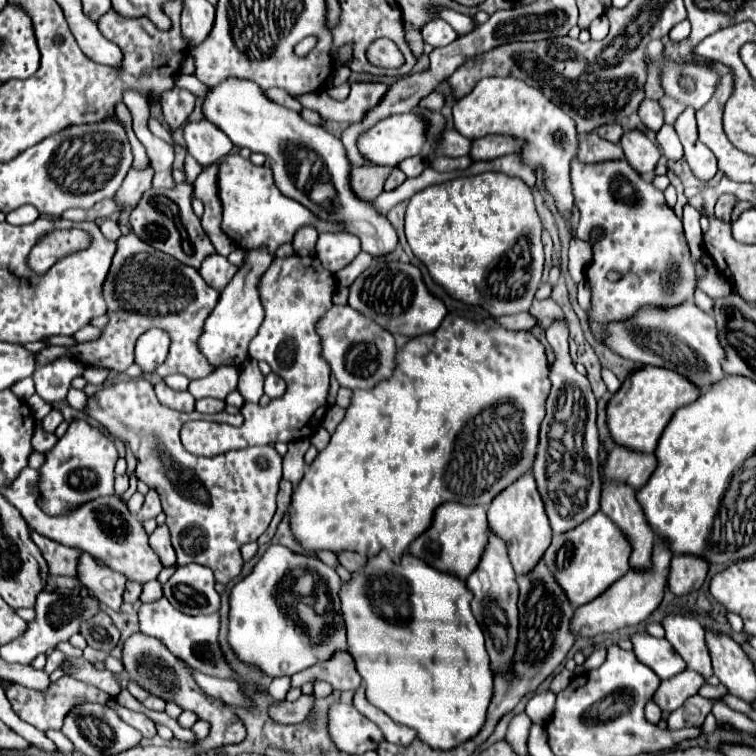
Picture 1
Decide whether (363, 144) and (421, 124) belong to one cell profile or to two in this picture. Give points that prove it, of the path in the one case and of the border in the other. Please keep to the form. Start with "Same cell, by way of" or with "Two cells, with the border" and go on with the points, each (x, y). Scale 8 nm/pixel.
Same cell, by way of (393, 141)

